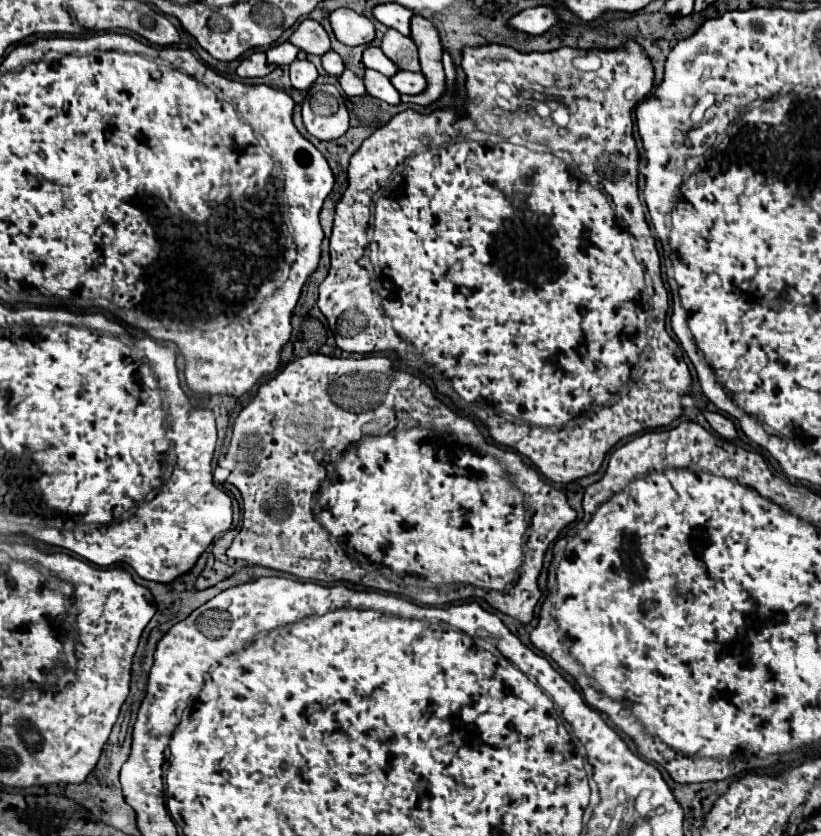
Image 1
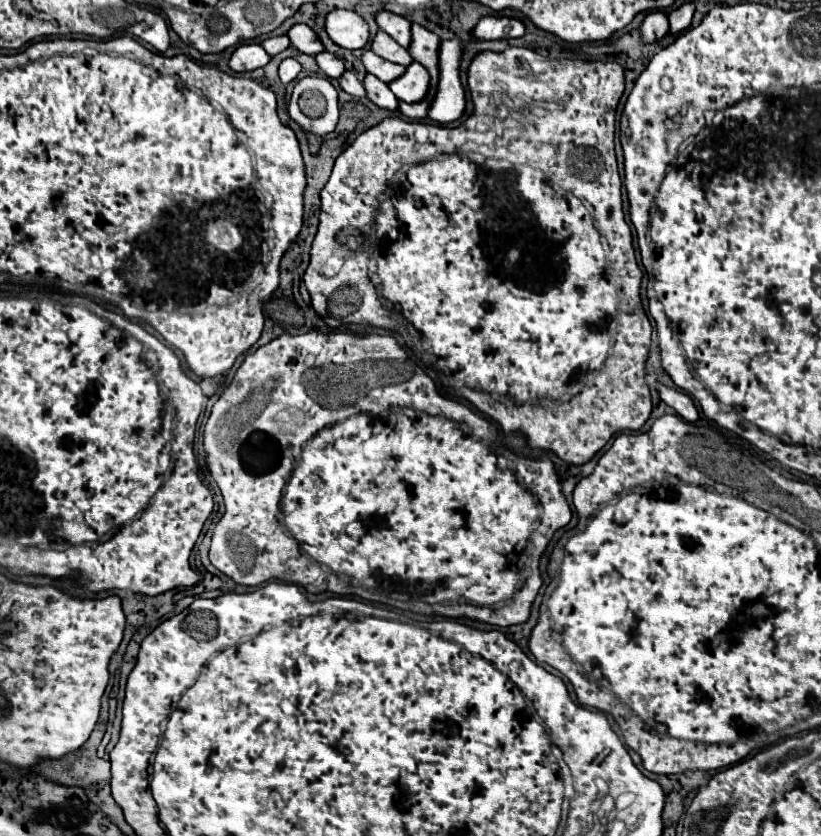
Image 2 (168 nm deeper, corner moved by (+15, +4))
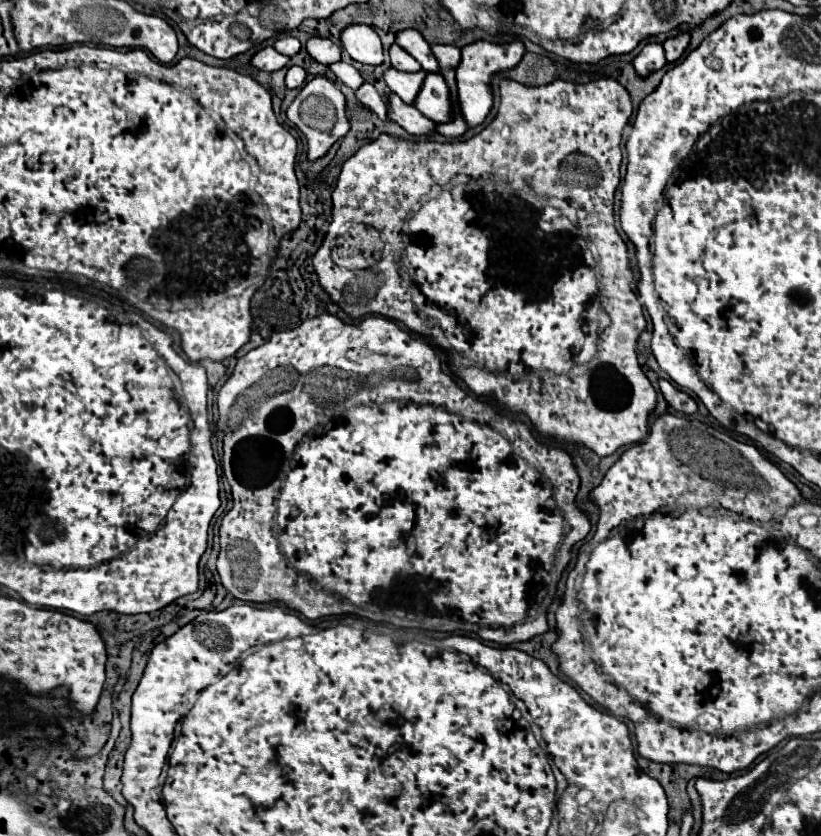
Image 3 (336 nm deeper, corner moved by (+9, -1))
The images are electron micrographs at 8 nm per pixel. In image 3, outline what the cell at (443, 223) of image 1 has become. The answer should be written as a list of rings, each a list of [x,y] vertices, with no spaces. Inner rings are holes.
[[[503,78],[503,80],[501,80],[501,82],[499,82],[499,94],[501,94],[501,104],[499,104],[499,112],[497,112],[497,116],[495,116],[495,118],[493,118],[493,122],[491,122],[491,124],[489,124],[489,126],[487,126],[487,128],[483,128],[483,130],[481,130],[481,132],[479,132],[479,134],[477,134],[477,136],[473,136],[473,138],[469,138],[469,140],[467,140],[467,142],[447,142],[447,144],[445,144],[445,142],[433,142],[433,140],[419,140],[419,142],[411,142],[411,140],[405,140],[405,138],[397,138],[397,136],[391,136],[391,134],[381,134],[381,136],[379,136],[379,138],[377,138],[377,140],[373,140],[373,142],[367,142],[367,144],[365,144],[365,146],[361,146],[361,148],[359,148],[359,150],[357,150],[357,152],[355,152],[355,154],[353,154],[353,156],[351,156],[351,158],[349,158],[349,160],[347,160],[347,162],[345,162],[345,164],[343,164],[343,170],[341,170],[341,174],[339,174],[339,180],[337,180],[337,186],[335,186],[335,190],[333,190],[333,210],[331,210],[331,226],[329,226],[329,232],[327,232],[327,236],[325,236],[325,240],[323,240],[323,244],[321,244],[321,248],[319,248],[319,250],[317,250],[317,254],[315,254],[315,256],[313,256],[313,266],[315,266],[315,272],[317,272],[317,276],[319,276],[319,284],[321,284],[321,288],[323,288],[323,290],[325,290],[325,292],[327,292],[327,294],[329,294],[329,298],[331,298],[331,302],[333,302],[333,304],[337,304],[337,306],[339,306],[339,308],[341,308],[341,310],[343,310],[343,312],[345,312],[345,314],[347,314],[347,316],[349,316],[349,318],[363,318],[363,316],[373,316],[373,314],[379,314],[379,316],[385,316],[385,318],[389,318],[389,320],[397,320],[397,322],[401,322],[401,324],[405,324],[405,326],[407,326],[407,328],[409,328],[409,330],[411,330],[411,332],[417,332],[417,334],[423,334],[423,336],[439,336],[439,338],[431,338],[431,340],[433,340],[433,342],[435,342],[435,344],[437,344],[437,346],[439,346],[439,348],[441,348],[441,350],[443,350],[443,352],[445,352],[445,354],[447,354],[447,356],[449,356],[449,358],[451,358],[451,360],[455,360],[455,362],[459,362],[459,364],[461,364],[461,378],[463,378],[463,374],[465,374],[465,368],[467,368],[467,370],[469,370],[469,372],[471,372],[471,370],[473,370],[473,376],[467,376],[467,378],[469,378],[469,380],[471,380],[471,378],[473,378],[473,384],[471,384],[471,390],[473,390],[473,392],[475,392],[475,394],[477,394],[477,396],[483,396],[483,394],[489,394],[489,396],[493,396],[493,398],[497,398],[497,402],[499,402],[499,404],[503,404],[503,406],[507,406],[507,408],[509,408],[509,410],[511,410],[511,412],[513,412],[513,414],[525,414],[525,416],[527,416],[527,418],[529,418],[529,420],[531,420],[531,424],[533,424],[533,426],[535,426],[535,430],[537,430],[537,432],[539,432],[539,434],[541,434],[541,436],[545,436],[545,438],[555,438],[555,440],[561,440],[561,442],[573,442],[573,444],[583,444],[583,446],[587,446],[587,448],[589,448],[589,450],[593,450],[593,452],[595,452],[595,454],[597,454],[597,456],[601,456],[601,458],[605,458],[605,456],[611,456],[611,454],[615,454],[615,452],[617,452],[617,450],[619,450],[619,448],[621,448],[621,446],[627,446],[627,444],[635,444],[635,442],[639,442],[639,440],[643,440],[643,438],[645,438],[645,436],[647,436],[647,430],[649,430],[649,426],[647,426],[647,420],[649,420],[649,414],[651,414],[651,412],[653,412],[653,410],[655,410],[655,406],[657,406],[657,392],[655,392],[655,388],[653,388],[653,386],[651,386],[651,382],[649,382],[649,380],[647,380],[647,376],[645,376],[645,372],[643,372],[643,370],[641,370],[641,366],[639,366],[639,360],[637,360],[637,340],[639,340],[639,336],[641,336],[641,332],[643,332],[643,330],[645,330],[645,328],[647,328],[647,322],[645,322],[645,316],[643,316],[643,308],[641,308],[641,304],[639,304],[639,300],[637,300],[637,294],[635,294],[635,292],[633,292],[633,272],[631,272],[631,266],[629,266],[629,252],[627,252],[627,242],[625,242],[625,240],[623,240],[623,238],[621,238],[621,236],[619,236],[619,232],[617,232],[617,228],[615,228],[615,216],[613,216],[613,204],[615,204],[615,190],[617,190],[617,186],[619,186],[619,182],[621,182],[621,174],[619,174],[619,166],[621,166],[621,148],[619,148],[619,144],[621,144],[621,132],[623,132],[623,126],[625,126],[625,124],[627,124],[627,120],[629,120],[629,116],[631,116],[631,112],[633,112],[633,104],[631,104],[631,96],[629,96],[629,92],[627,92],[627,90],[625,90],[625,88],[623,88],[623,86],[621,86],[621,84],[619,84],[619,82],[617,82],[617,80],[615,80],[615,78],[601,78],[601,80],[595,80],[595,82],[587,82],[587,84],[573,84],[573,82],[563,82],[563,80],[561,80],[561,79],[557,79],[557,80],[555,80],[555,81],[553,81],[553,82],[552,82],[552,83],[550,83],[550,84],[547,84],[547,85],[543,85],[543,86],[533,86],[533,87],[530,87],[530,86],[526,86],[526,85],[523,85],[523,84],[521,84],[521,82],[515,82],[515,80],[509,80],[509,78]],[[457,174],[467,174],[467,176],[471,176],[471,178],[487,178],[487,176],[489,176],[489,174],[497,174],[497,176],[499,176],[499,178],[500,178],[500,180],[501,180],[501,192],[499,192],[499,193],[500,193],[500,194],[499,194],[499,196],[500,196],[500,197],[501,197],[501,198],[502,198],[502,199],[506,199],[506,191],[510,191],[510,192],[511,192],[511,196],[515,196],[515,202],[491,202],[491,208],[487,208],[487,210],[485,210],[485,212],[481,212],[481,210],[479,210],[479,208],[475,208],[475,204],[479,204],[479,202],[483,202],[483,200],[481,200],[481,198],[475,198],[475,196],[473,196],[473,194],[471,194],[471,190],[469,190],[469,186],[467,186],[467,184],[459,184],[459,186],[455,186],[455,188],[451,188],[451,190],[447,190],[447,188],[445,188],[445,187],[446,187],[446,185],[447,185],[447,184],[449,184],[449,180],[451,180],[451,178],[453,178],[453,176],[457,176]],[[552,199],[553,199],[553,201],[555,201],[555,203],[554,203],[554,205],[555,205],[555,204],[558,204],[558,203],[559,203],[559,204],[561,204],[561,203],[562,203],[562,206],[561,206],[561,207],[560,207],[560,206],[557,206],[557,207],[559,207],[559,208],[561,208],[561,210],[557,210],[557,208],[555,208],[555,206],[551,206],[551,204],[549,204],[549,202],[547,202],[547,200],[552,200]],[[559,200],[566,200],[566,201],[567,201],[567,202],[568,202],[568,207],[569,207],[569,206],[572,206],[572,208],[570,208],[570,210],[571,210],[571,209],[572,209],[572,212],[574,212],[574,211],[575,211],[575,212],[576,212],[576,220],[575,220],[575,222],[571,222],[571,220],[569,220],[569,218],[567,218],[567,216],[563,216],[563,211],[564,211],[564,210],[567,210],[567,209],[563,209],[563,208],[565,208],[565,206],[563,206],[563,205],[564,205],[564,203],[563,203],[563,202],[561,202],[561,201],[560,201],[560,202],[559,202]],[[349,212],[385,212],[385,216],[387,216],[387,218],[389,218],[389,222],[391,222],[391,226],[389,226],[389,228],[395,228],[395,230],[399,230],[399,232],[395,232],[395,234],[397,234],[397,236],[399,236],[399,238],[397,238],[397,240],[401,240],[401,250],[397,250],[397,252],[395,252],[395,256],[399,256],[399,258],[397,258],[397,260],[393,260],[393,262],[395,262],[395,266],[391,266],[391,268],[393,268],[393,270],[389,270],[389,266],[385,266],[385,264],[375,264],[375,270],[373,270],[373,266],[371,266],[371,268],[369,268],[369,270],[361,270],[361,272],[351,272],[351,270],[347,270],[347,268],[339,268],[339,266],[337,266],[337,264],[335,264],[335,262],[333,262],[333,258],[331,258],[331,246],[333,246],[333,240],[335,240],[335,236],[337,236],[337,234],[341,234],[341,228],[343,228],[343,226],[345,226],[345,224],[347,224],[347,220],[349,220],[349,216],[351,216],[351,214],[349,214]],[[603,310],[605,310],[605,312],[607,312],[607,314],[609,314],[609,318],[611,318],[611,326],[609,326],[609,328],[605,328],[605,330],[603,330],[603,334],[601,334],[601,336],[599,336],[599,320],[601,320],[601,318],[599,318],[599,316],[601,316],[601,312],[603,312]],[[533,378],[541,378],[541,388],[531,388],[531,380],[533,380]]]

